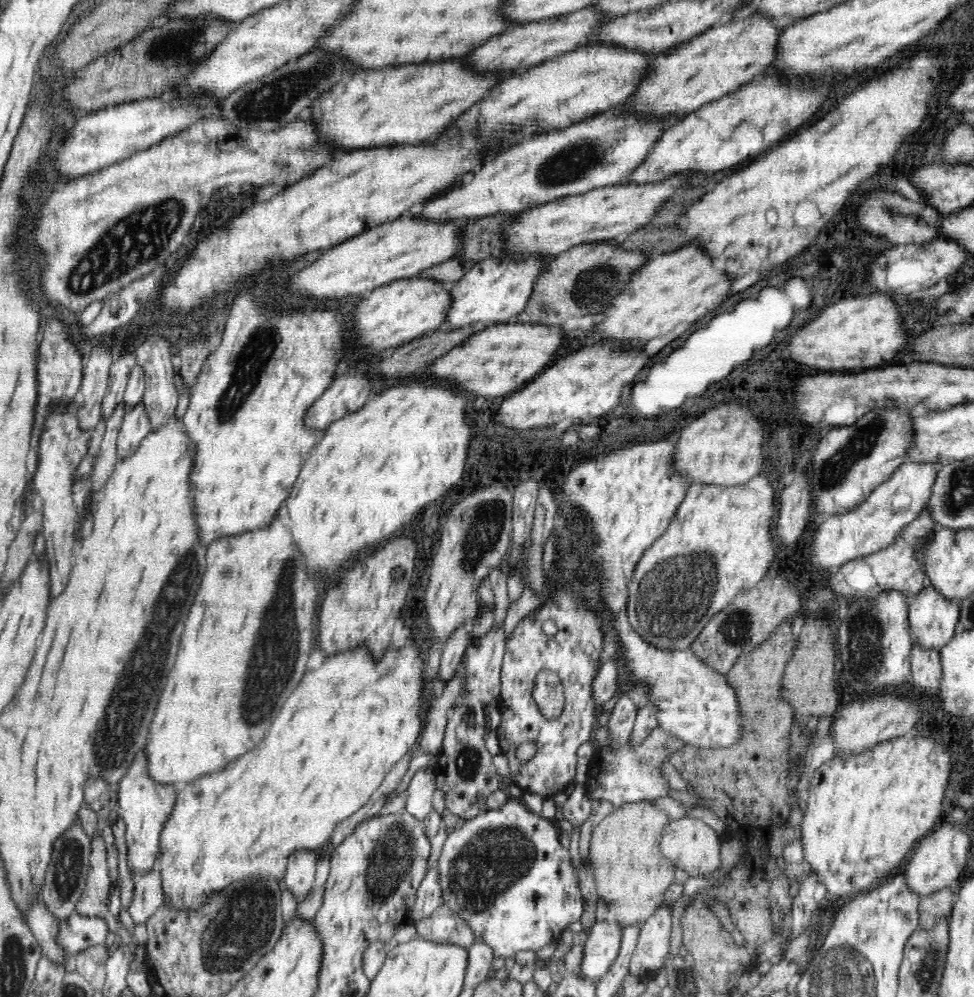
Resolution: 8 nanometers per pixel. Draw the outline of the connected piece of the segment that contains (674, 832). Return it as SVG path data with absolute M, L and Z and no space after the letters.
M684 817L669 819L664 832L659 836L659 852L674 866L685 870L689 876L702 876L716 872L720 868L721 837L700 819Z

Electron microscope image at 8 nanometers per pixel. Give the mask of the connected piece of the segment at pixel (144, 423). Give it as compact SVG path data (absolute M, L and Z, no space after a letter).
M140 401L130 412L125 413L117 438L118 457L126 458L141 445L140 441L150 432L150 417Z

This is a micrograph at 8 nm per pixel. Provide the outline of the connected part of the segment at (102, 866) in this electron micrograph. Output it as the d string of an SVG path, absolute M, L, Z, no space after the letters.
M96 833L91 838L86 886L76 904L75 916L77 918L101 916L107 922L110 932L116 932L124 942L128 942L128 934L124 926L108 909L111 887L112 881L110 881L108 859L106 859L106 841L102 839L101 833Z

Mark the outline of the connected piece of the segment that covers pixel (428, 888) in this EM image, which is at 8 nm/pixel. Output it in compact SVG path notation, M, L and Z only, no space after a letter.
M438 867L427 869L423 881L419 884L414 908L412 910L413 922L429 917L442 905L442 887L438 881Z

